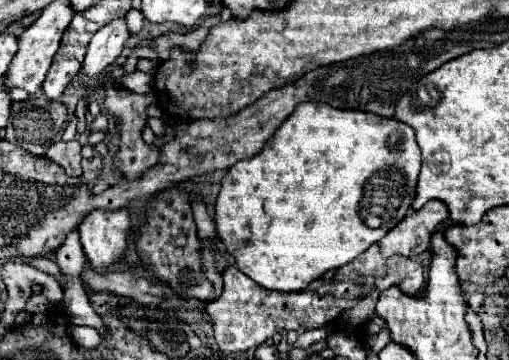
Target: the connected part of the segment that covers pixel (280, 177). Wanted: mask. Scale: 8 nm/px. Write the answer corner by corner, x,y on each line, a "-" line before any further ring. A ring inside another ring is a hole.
300,103
296,111
284,121
284,125
268,139
264,149
256,153
250,159
244,159
240,163
234,163
226,177
222,179
222,189
216,199
216,233
218,239
224,243
226,253
230,253
236,261
236,267
248,275
252,281
256,281
260,287
268,291
284,291
284,293
298,293
304,291
314,279
322,277
326,271
342,267
344,263
350,263
356,259
360,253
364,253
372,243
378,243
396,223
400,223
410,209
414,197
416,197
416,183
418,183
418,173
420,173
420,147
416,143
412,127
406,123
400,123
396,119
380,119
378,115
364,113
364,111
350,111
350,109
334,109
324,103
-
370,219
376,219
378,223
370,223

